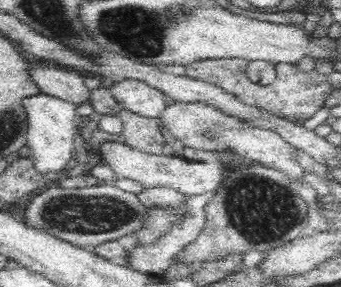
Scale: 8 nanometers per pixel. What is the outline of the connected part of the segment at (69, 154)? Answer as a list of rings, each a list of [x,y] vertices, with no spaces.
[[[42,92],[23,101],[28,116],[28,133],[25,145],[32,151],[34,169],[42,177],[51,177],[57,171],[64,170],[74,156],[74,135],[78,115],[73,103]]]

